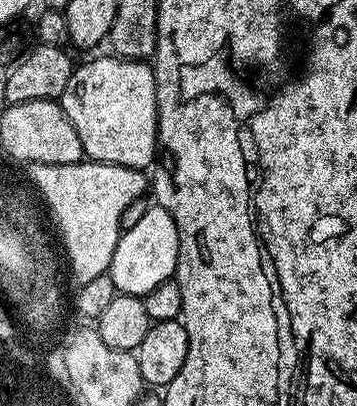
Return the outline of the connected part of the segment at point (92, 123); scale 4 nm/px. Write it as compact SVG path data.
M108 55L74 67L71 82L59 101L61 109L71 118L88 159L98 164L148 169L159 151L156 71L146 61Z

